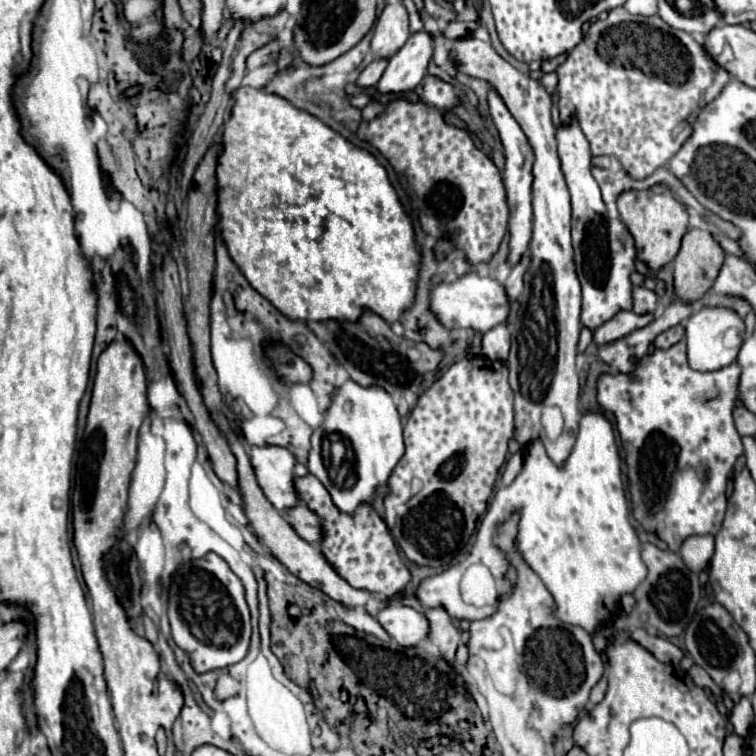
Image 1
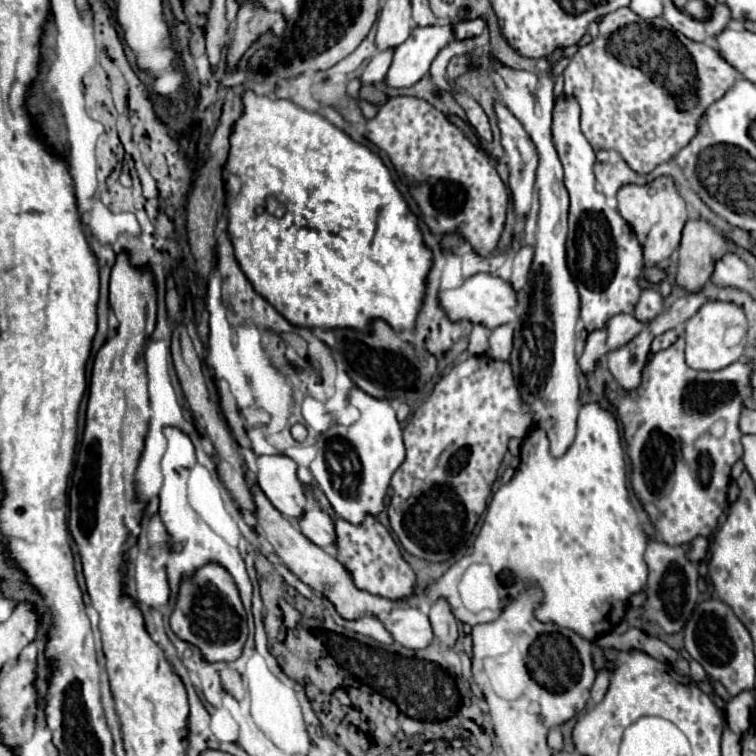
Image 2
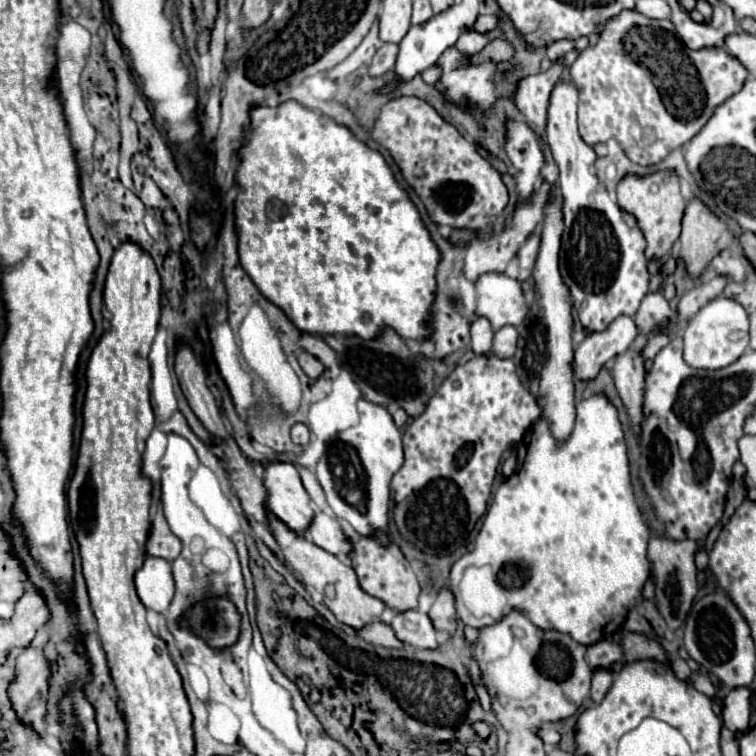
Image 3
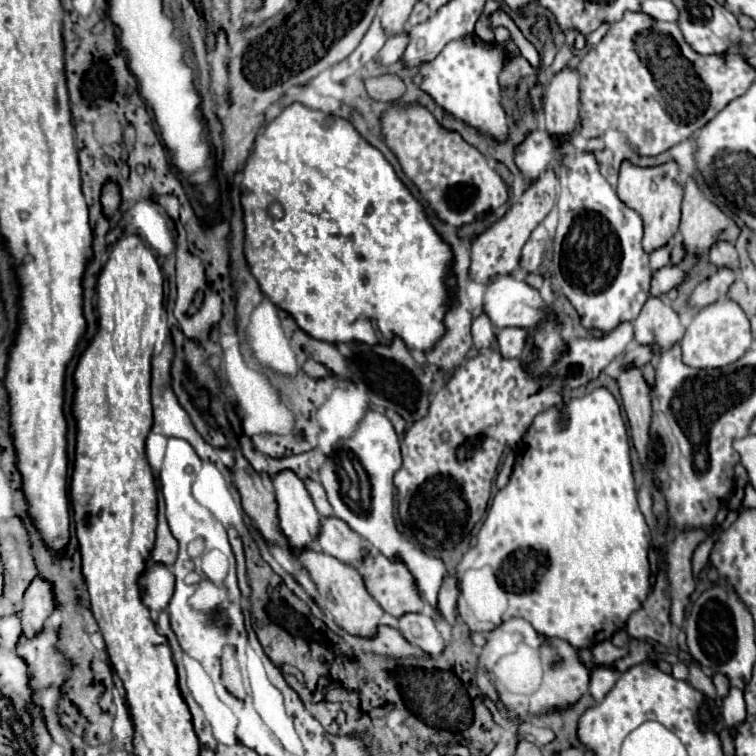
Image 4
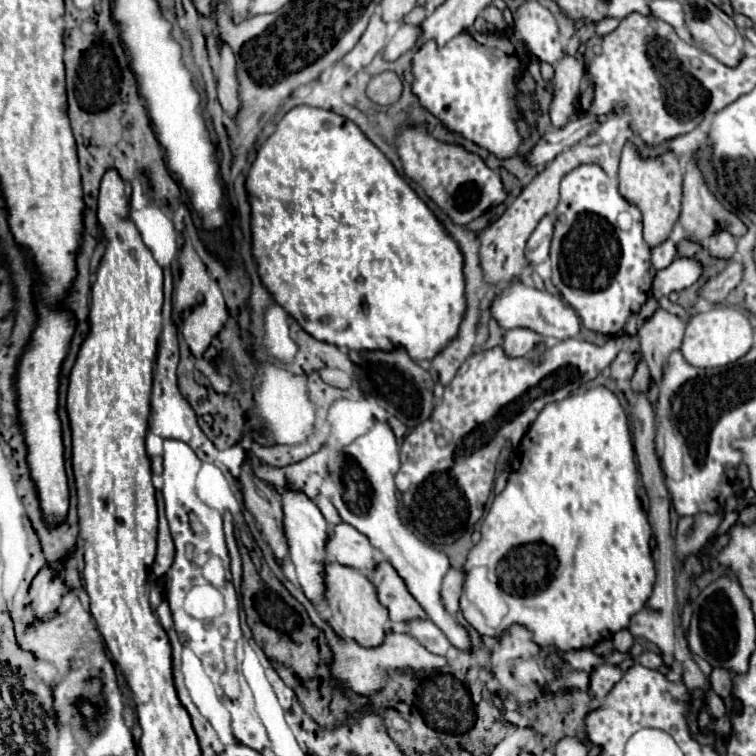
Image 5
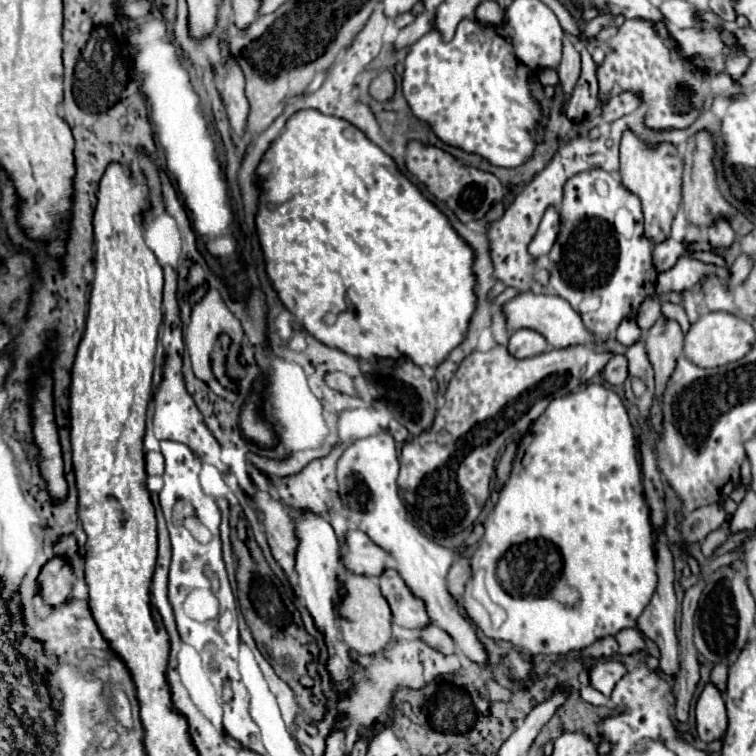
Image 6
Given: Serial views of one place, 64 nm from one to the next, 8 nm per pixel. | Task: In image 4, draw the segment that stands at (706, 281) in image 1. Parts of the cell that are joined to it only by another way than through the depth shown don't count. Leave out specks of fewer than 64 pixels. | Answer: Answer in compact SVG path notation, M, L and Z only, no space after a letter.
M688 182L682 202L680 234L688 254L706 256L708 248L720 240L736 242L740 230L716 204L712 204L700 192L694 182Z

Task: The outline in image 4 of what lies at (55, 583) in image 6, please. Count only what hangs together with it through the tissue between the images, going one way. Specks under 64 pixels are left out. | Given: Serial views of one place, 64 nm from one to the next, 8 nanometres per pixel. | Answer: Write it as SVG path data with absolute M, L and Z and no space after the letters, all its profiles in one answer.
M34 578L28 590L24 592L22 610L20 610L20 624L22 624L22 636L32 638L40 632L44 620L54 610L54 596L52 586L40 578Z

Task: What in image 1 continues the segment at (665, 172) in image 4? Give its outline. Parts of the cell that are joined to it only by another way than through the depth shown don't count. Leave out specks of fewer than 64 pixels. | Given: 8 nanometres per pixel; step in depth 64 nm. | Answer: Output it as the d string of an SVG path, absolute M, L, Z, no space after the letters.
M652 186L648 190L630 190L618 196L618 212L620 220L630 230L638 258L652 270L660 270L674 260L680 250L680 242L684 232L688 230L688 212L682 202L674 198L670 188Z

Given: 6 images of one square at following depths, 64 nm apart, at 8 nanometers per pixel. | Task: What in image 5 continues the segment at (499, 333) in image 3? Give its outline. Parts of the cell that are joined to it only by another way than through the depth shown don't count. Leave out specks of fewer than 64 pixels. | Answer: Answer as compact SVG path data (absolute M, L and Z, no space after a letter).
M514 328L514 330L508 330L504 332L504 342L502 342L502 348L506 352L506 356L526 356L536 340L540 342L540 336L528 328Z

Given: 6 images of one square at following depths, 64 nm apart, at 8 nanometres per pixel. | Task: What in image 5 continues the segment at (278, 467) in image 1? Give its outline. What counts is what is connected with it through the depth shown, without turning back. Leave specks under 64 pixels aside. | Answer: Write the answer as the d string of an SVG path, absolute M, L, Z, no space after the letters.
M284 490L280 492L282 510L284 510L284 534L288 540L290 560L296 566L300 586L304 594L314 602L324 594L324 562L326 558L326 538L328 538L328 522L324 520L318 506L300 490Z

